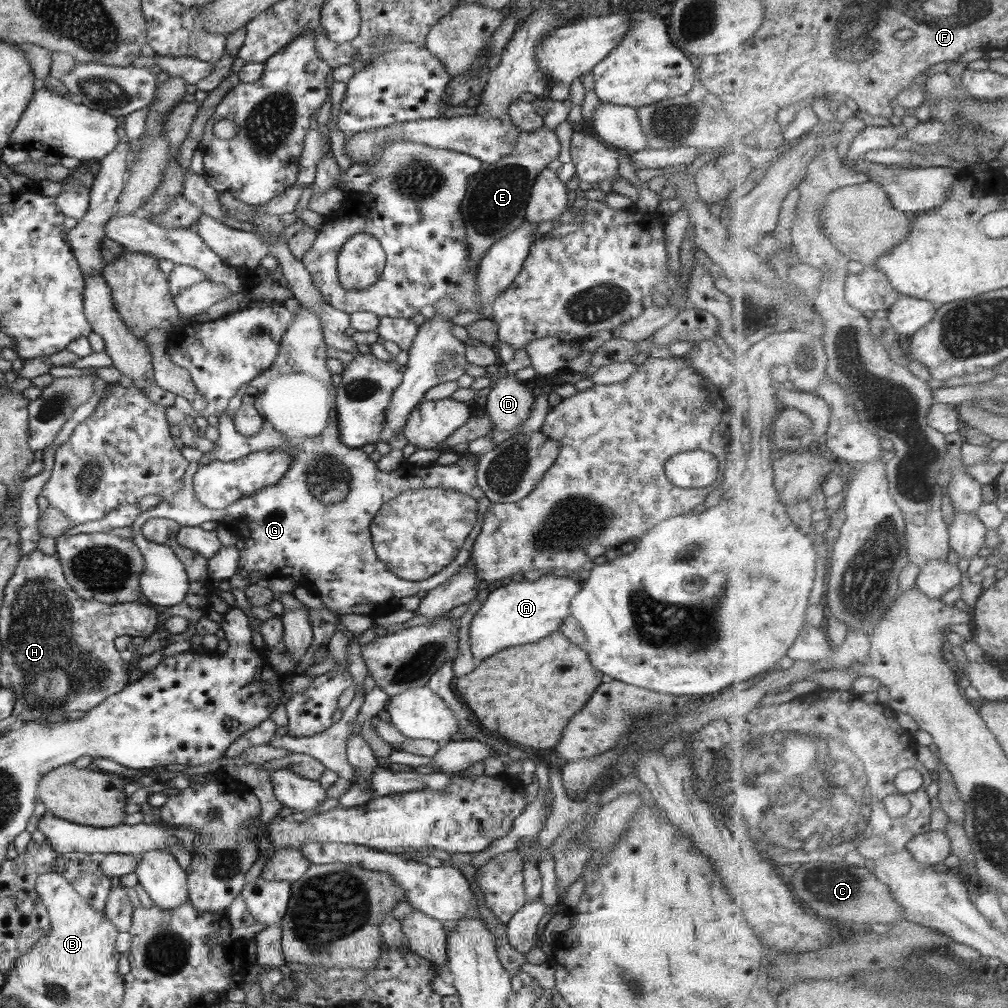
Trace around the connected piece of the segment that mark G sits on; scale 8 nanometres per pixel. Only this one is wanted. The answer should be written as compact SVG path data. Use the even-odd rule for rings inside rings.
M300 303L297 313L294 314L294 320L290 323L286 334L281 338L279 353L276 356L276 360L272 362L272 366L266 372L258 374L258 377L251 380L246 386L242 385L238 389L236 396L230 400L225 414L218 417L217 429L220 437L214 442L214 449L204 453L200 462L190 462L184 477L182 477L182 489L170 501L158 503L150 510L142 511L138 514L138 518L131 524L133 534L131 539L138 546L139 552L143 557L143 572L139 579L139 588L141 594L148 602L164 607L174 607L175 610L177 605L187 598L191 585L185 572L185 566L179 562L172 550L164 544L150 542L142 535L142 526L149 518L170 518L170 520L178 522L180 526L200 527L208 520L225 524L228 530L231 530L234 535L242 538L246 543L246 547L239 554L237 574L240 574L244 579L248 579L248 582L254 572L266 574L266 580L290 577L298 585L316 593L330 612L338 613L338 616L346 614L366 616L368 614L366 612L368 604L370 604L370 610L372 610L372 606L380 608L380 604L382 604L382 610L384 610L384 608L388 608L390 596L392 596L392 600L396 604L398 598L414 596L420 590L433 590L447 582L450 578L453 578L464 568L466 562L470 560L476 537L481 530L484 515L486 515L488 506L491 503L484 491L478 486L476 480L478 458L468 453L460 456L458 461L451 465L440 465L434 462L425 468L421 468L418 473L413 472L407 464L403 464L390 472L379 470L377 462L370 458L370 449L350 448L340 439L338 414L336 414L337 391L332 384L332 372L326 366L326 359L330 357L326 350L327 347L320 318L318 318L314 310L310 310L310 308L306 308L304 304ZM248 391L255 393L254 406L260 412L260 416L264 418L262 430L258 434L254 434L254 436L240 434L236 430L234 418L232 418L234 411L241 405L244 394ZM264 449L282 449L288 451L293 458L292 462L290 462L290 468L286 470L286 474L283 474L277 483L254 491L248 496L242 497L236 504L232 504L222 510L212 510L202 505L202 502L198 500L193 484L194 473L200 467L214 461L230 462ZM436 487L456 490L456 492L468 494L468 496L472 496L474 500L478 501L479 516L476 519L476 524L474 524L474 528L470 531L456 559L450 565L445 566L439 574L419 582L401 580L394 575L394 572L388 570L384 562L377 558L371 539L370 524L372 524L372 519L376 516L376 512L381 510L382 504L392 500L392 498L397 498L401 492Z

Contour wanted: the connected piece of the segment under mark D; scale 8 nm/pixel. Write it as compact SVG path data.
M498 373L492 378L493 389L483 400L492 419L493 432L510 431L530 417L536 390L519 381L514 373Z

